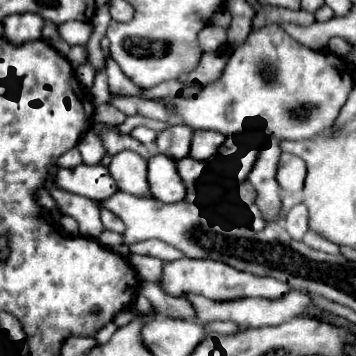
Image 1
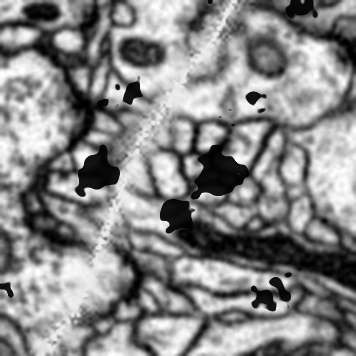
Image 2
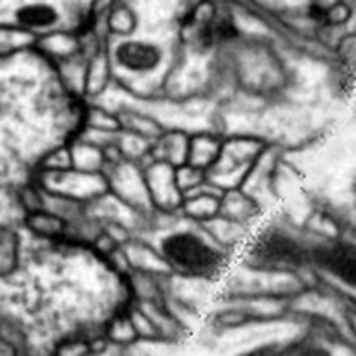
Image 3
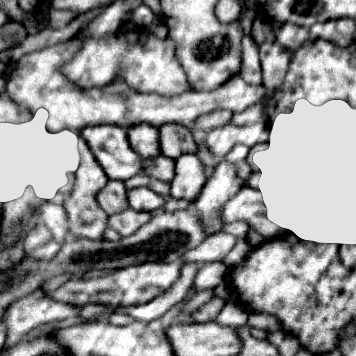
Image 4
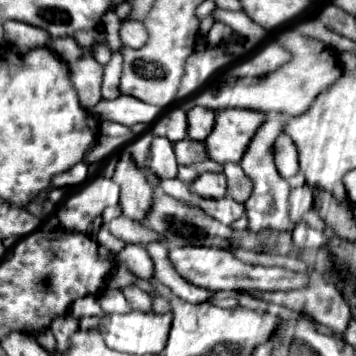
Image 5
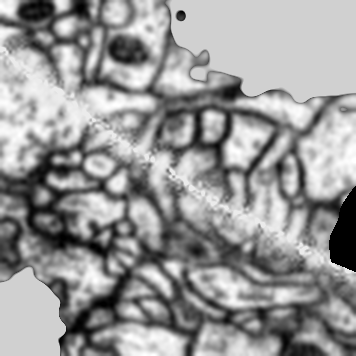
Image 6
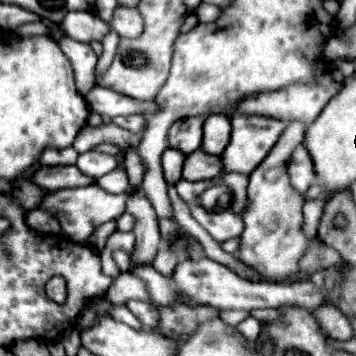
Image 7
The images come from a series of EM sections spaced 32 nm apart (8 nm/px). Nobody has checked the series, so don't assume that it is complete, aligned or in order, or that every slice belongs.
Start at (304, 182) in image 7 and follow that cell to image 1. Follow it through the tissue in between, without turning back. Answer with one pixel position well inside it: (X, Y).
(292, 170)

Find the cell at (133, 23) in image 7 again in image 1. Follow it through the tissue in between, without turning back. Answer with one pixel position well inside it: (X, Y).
(121, 10)

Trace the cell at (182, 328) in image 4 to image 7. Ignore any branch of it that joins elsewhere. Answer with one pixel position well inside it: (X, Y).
(124, 348)

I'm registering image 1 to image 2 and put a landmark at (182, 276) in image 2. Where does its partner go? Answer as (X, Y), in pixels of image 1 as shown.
(180, 281)

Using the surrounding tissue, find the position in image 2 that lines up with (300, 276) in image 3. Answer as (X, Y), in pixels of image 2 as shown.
(301, 279)

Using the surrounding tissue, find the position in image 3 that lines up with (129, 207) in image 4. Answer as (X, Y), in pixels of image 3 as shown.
(219, 214)

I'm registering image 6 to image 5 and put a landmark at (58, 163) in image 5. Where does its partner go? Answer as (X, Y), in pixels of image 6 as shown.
(59, 142)

